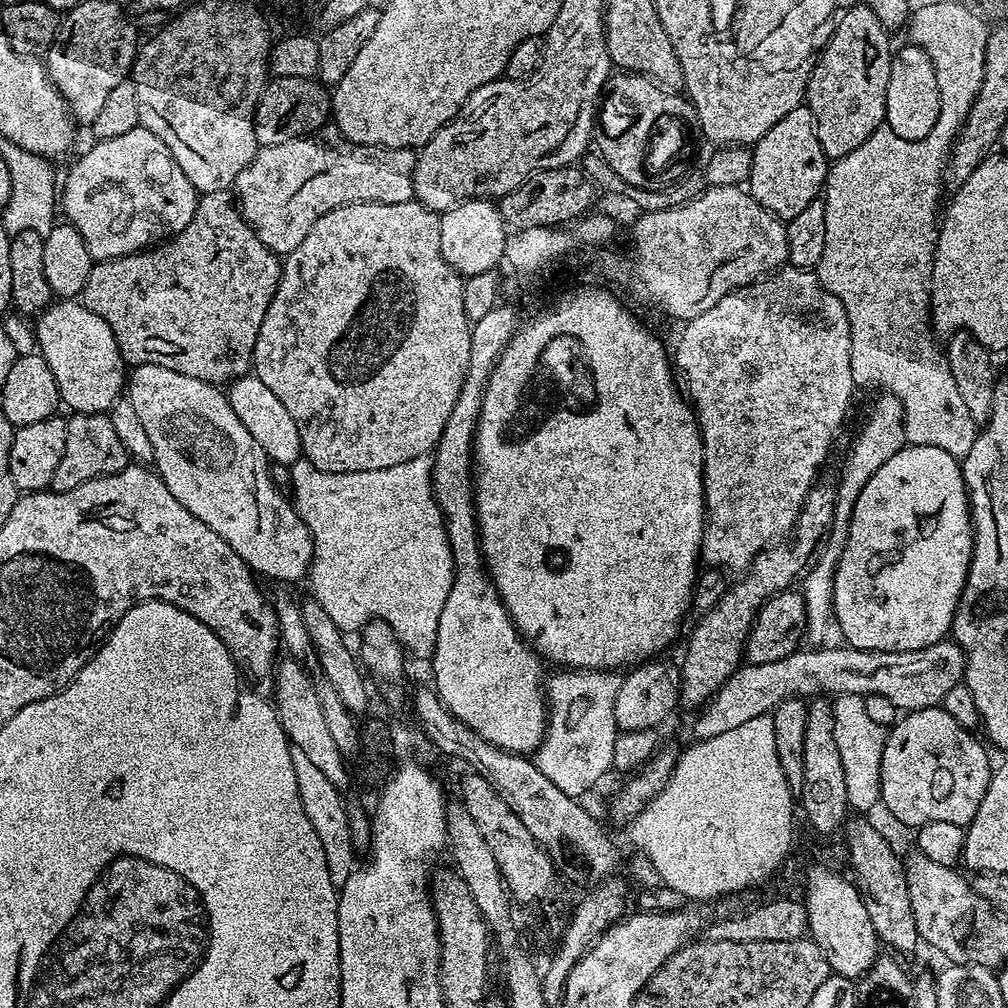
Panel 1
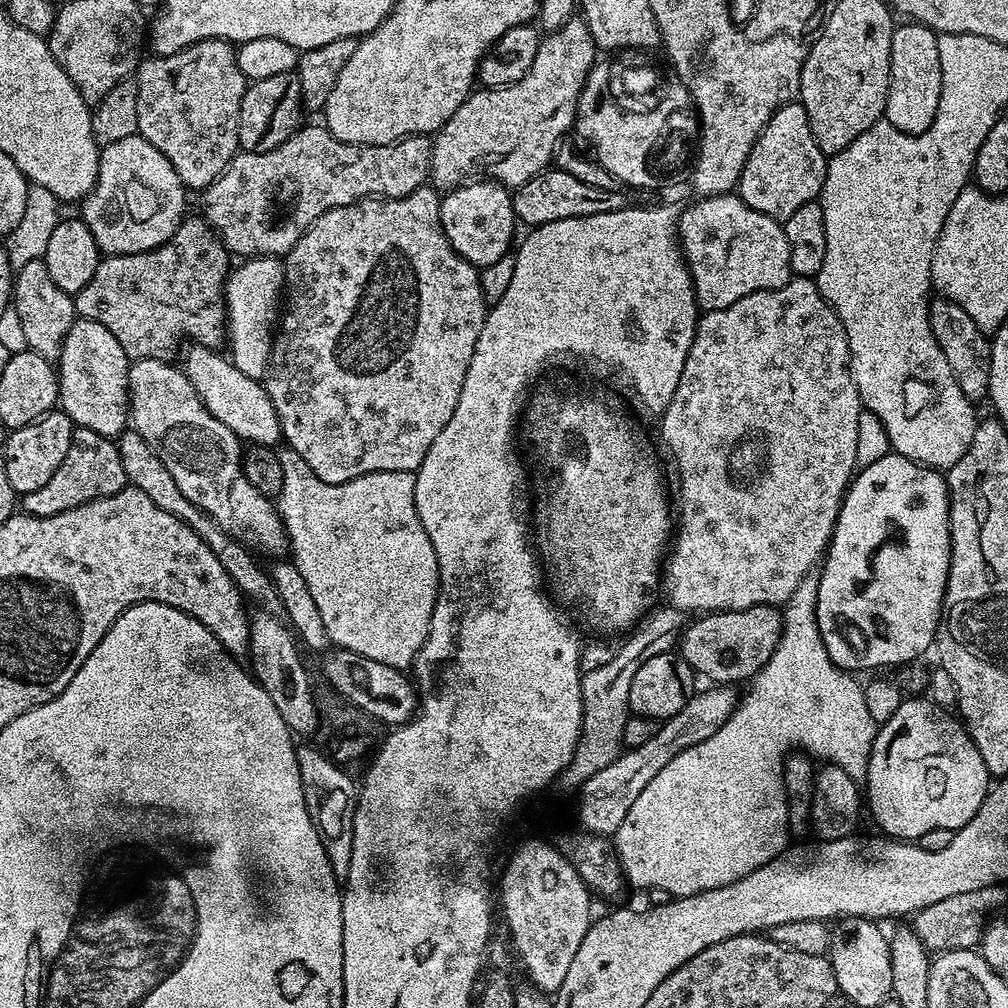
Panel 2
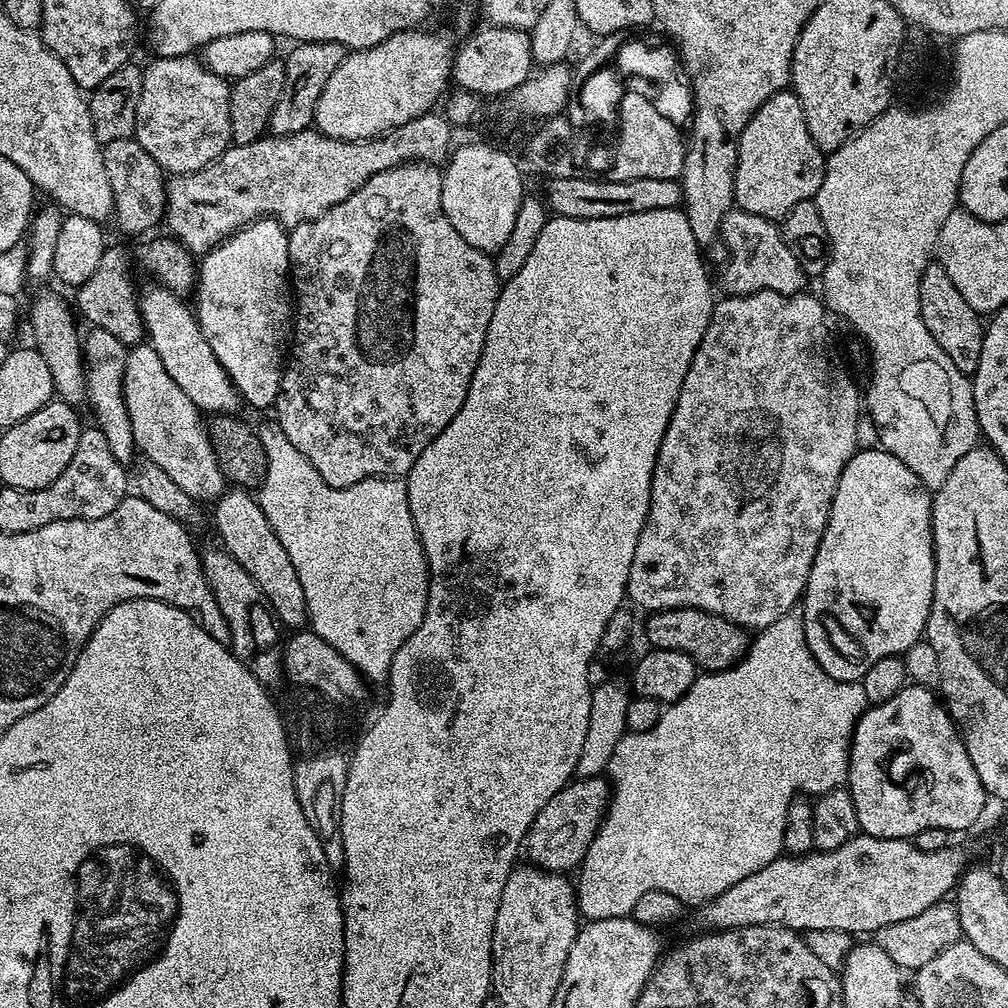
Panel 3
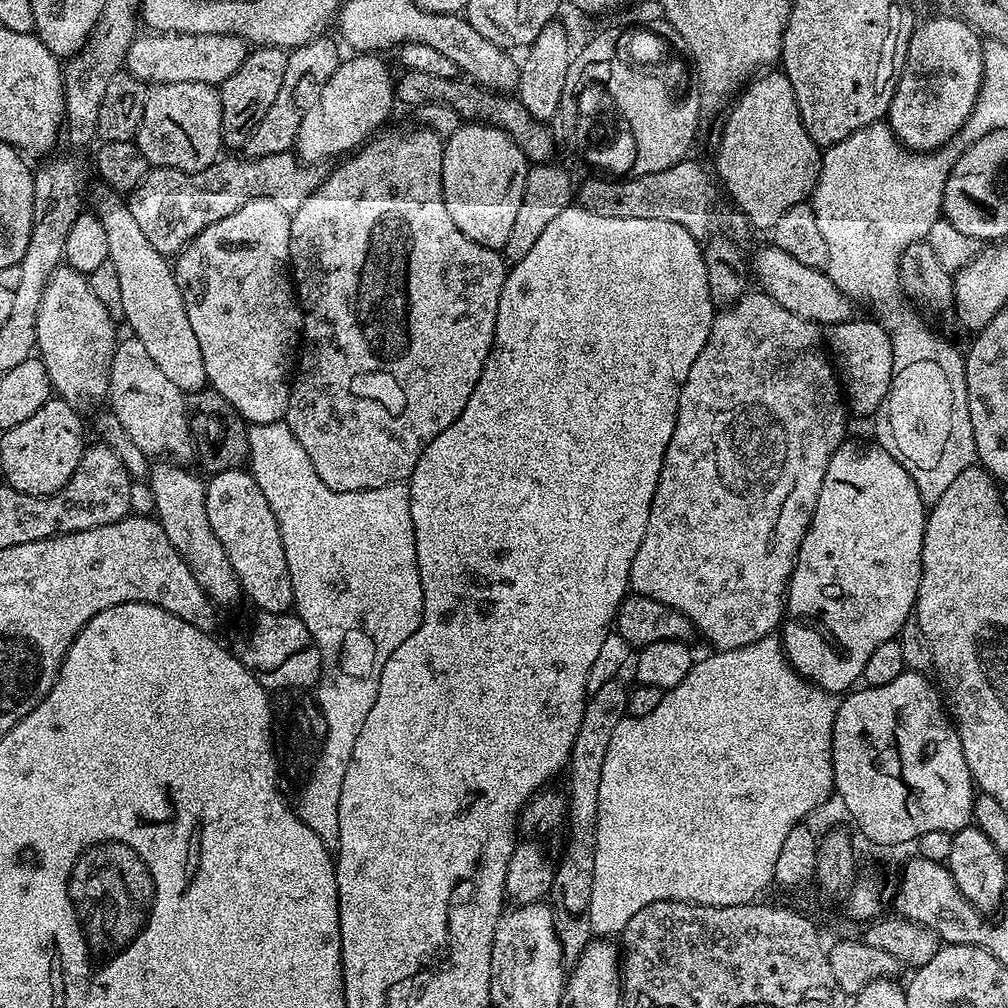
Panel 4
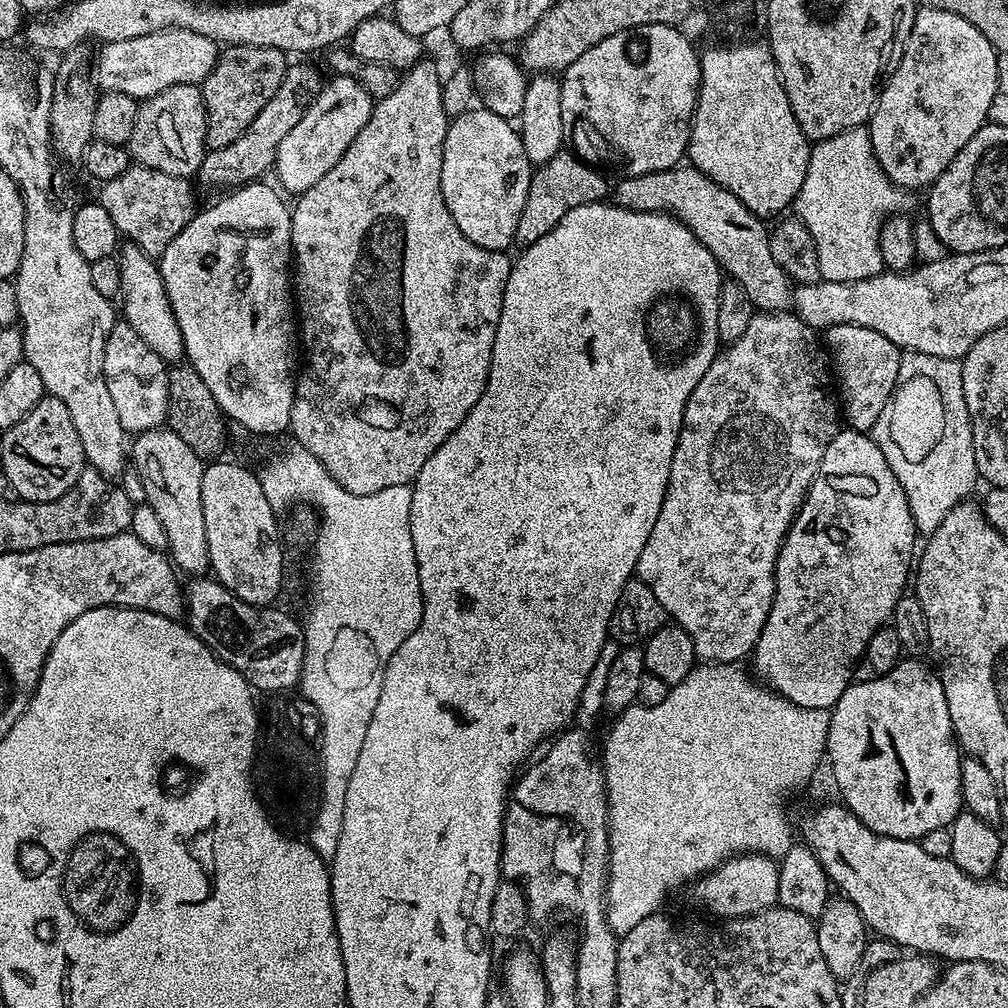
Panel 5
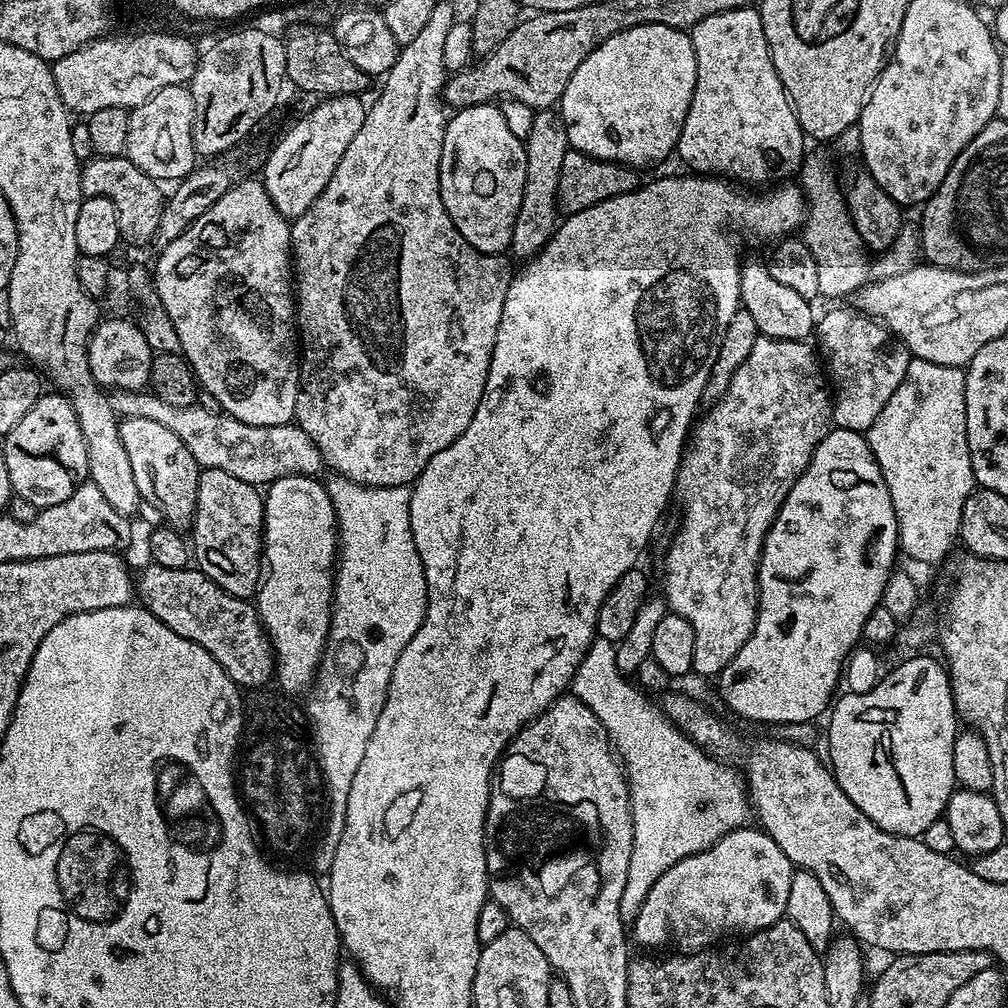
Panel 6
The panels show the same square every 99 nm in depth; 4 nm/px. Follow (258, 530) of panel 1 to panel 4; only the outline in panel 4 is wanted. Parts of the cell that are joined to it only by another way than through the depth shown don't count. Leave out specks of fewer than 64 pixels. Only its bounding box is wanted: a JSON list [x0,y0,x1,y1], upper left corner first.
[107,338,194,458]

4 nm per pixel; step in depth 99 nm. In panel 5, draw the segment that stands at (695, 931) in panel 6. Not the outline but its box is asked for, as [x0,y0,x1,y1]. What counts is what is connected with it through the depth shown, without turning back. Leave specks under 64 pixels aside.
[691,854,778,918]

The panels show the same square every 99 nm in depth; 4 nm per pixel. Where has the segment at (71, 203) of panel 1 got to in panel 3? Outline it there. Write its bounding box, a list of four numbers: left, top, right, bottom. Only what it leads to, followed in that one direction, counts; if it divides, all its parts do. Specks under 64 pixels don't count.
[103,138,166,232]

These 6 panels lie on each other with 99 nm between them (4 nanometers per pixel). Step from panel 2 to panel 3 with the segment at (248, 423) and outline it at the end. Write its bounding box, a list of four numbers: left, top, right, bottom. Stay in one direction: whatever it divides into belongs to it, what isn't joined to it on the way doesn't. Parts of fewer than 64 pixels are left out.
[139,286,242,414]

